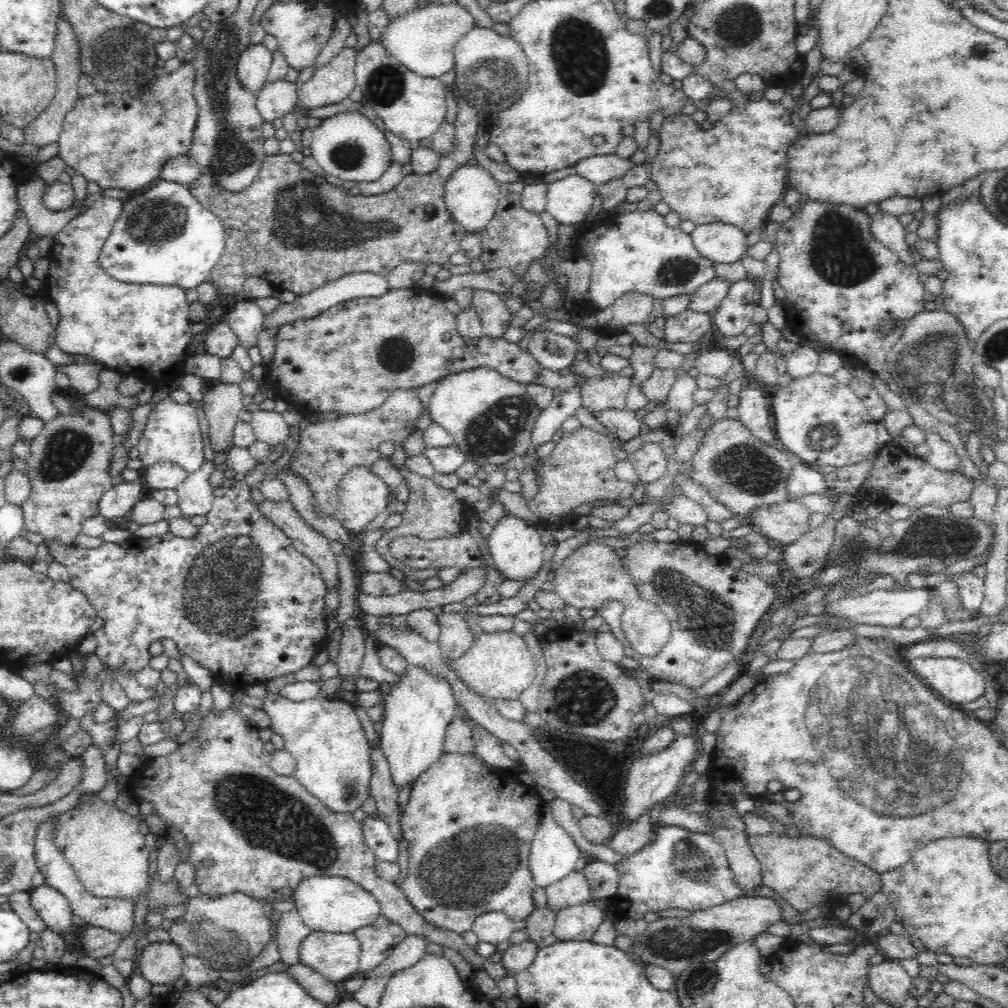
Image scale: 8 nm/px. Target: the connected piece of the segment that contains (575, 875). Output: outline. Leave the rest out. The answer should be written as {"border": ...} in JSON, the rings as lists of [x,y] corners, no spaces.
{"border":[[[574,871],[550,886],[545,886],[546,907],[557,914],[569,906],[581,905],[592,901],[590,885],[583,871]]]}

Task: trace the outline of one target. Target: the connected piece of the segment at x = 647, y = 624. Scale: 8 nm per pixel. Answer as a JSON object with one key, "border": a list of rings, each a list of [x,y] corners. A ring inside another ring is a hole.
{"border":[[[604,543],[584,546],[572,551],[555,572],[553,580],[555,594],[574,608],[598,609],[607,601],[618,604],[617,629],[628,639],[634,651],[645,657],[656,656],[671,634],[670,622],[660,607],[639,596],[628,571],[622,567],[617,554]]]}

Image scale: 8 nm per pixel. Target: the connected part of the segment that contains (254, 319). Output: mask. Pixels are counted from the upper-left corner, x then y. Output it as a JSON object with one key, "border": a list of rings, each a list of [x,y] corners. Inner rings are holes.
{"border":[[[241,297],[225,313],[225,320],[238,337],[238,345],[246,349],[254,348],[260,332],[264,329],[264,313],[251,299]]]}

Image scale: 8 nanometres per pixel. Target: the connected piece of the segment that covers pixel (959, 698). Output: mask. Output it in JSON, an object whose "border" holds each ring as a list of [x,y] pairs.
{"border":[[[914,658],[905,662],[910,671],[946,702],[969,707],[985,693],[985,682],[968,661],[957,658]]]}

